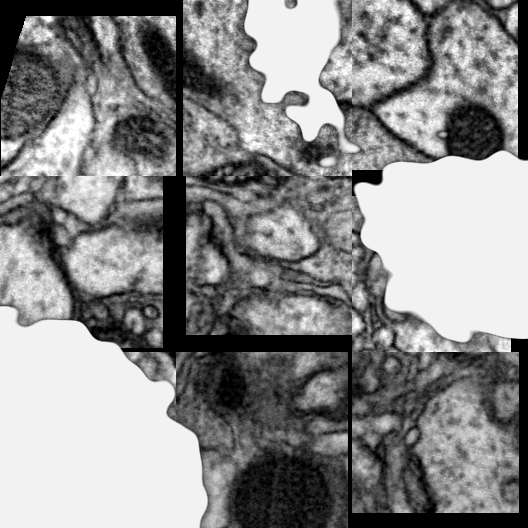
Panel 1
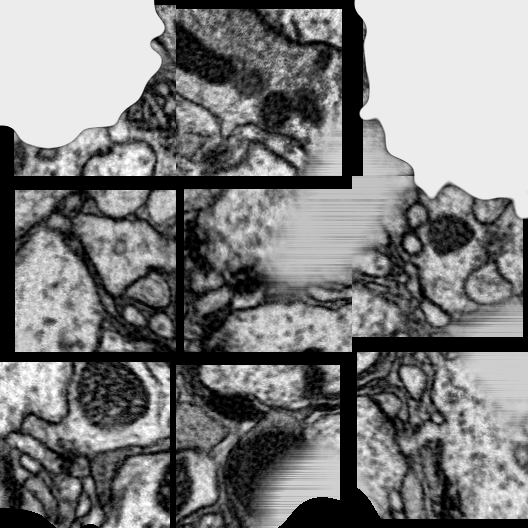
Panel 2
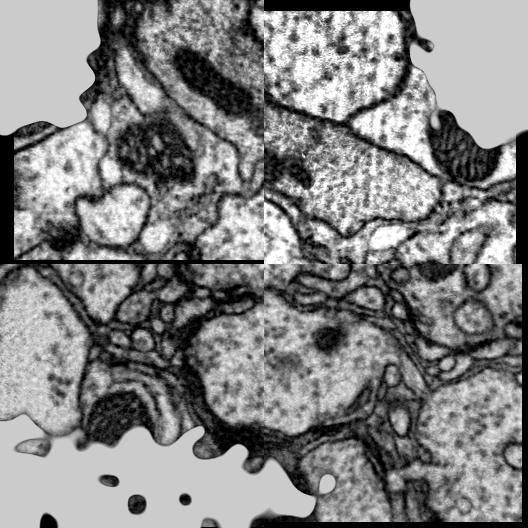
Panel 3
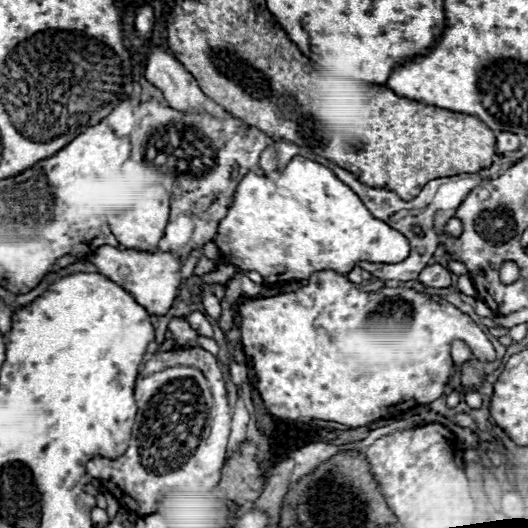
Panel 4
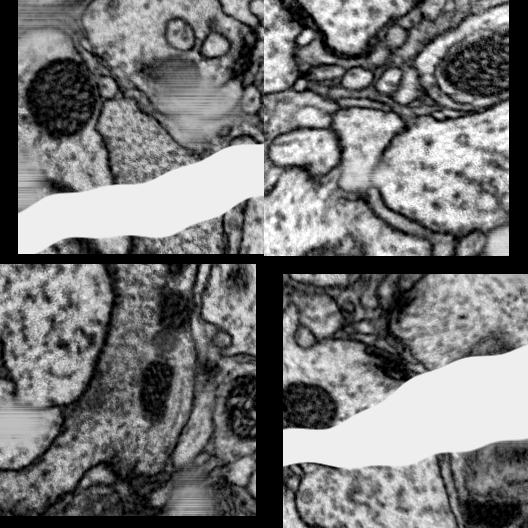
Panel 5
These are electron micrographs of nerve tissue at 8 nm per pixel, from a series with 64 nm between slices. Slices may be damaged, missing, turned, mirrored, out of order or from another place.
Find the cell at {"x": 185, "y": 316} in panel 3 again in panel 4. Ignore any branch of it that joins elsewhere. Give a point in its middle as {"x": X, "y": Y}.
{"x": 241, "y": 286}

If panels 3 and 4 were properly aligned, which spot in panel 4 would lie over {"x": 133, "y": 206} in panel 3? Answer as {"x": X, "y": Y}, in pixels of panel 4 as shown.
{"x": 154, "y": 200}

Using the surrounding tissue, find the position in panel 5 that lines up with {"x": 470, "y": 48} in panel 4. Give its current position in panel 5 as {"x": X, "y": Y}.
{"x": 46, "y": 148}

